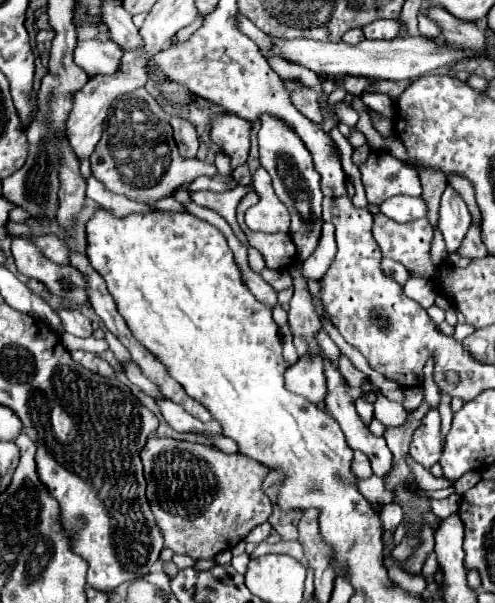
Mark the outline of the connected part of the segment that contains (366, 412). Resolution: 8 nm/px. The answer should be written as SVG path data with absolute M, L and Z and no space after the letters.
M358 398L358 400L356 400L356 410L360 412L360 416L362 416L362 420L366 422L366 426L370 426L372 414L374 414L374 406L370 406L370 404L366 404L362 398Z

